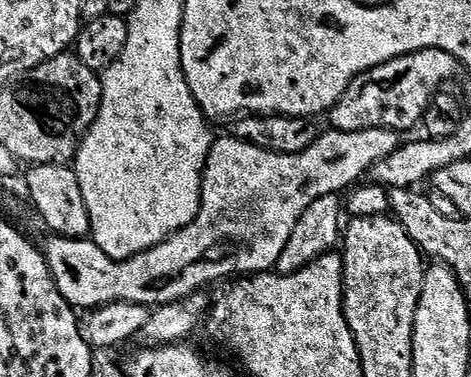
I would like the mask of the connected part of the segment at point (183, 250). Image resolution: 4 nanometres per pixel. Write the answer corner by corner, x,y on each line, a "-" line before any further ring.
388,127
365,129
357,133
327,129
313,145
309,145
309,149
296,155
266,151
237,137
216,138
203,170
199,215
189,225
185,225
185,229
128,259
109,257
90,237
67,239
64,235
54,233
46,236
48,239
41,243
41,250
61,297
65,297
71,307
94,309
107,303
129,301
154,309
184,299
197,290
210,288
210,283
218,279
230,280
232,277
250,277
270,272
278,264
281,253
285,253
285,245
289,237
293,237
293,229
297,229
301,213
305,213
313,201
346,192
352,185
358,184
371,167
377,165
377,161
385,161
385,157
389,157
389,153
400,146
400,132
390,131

